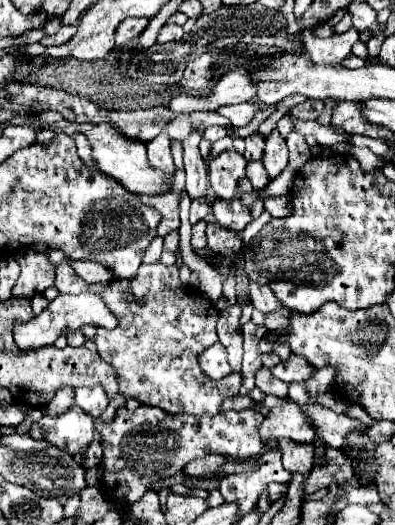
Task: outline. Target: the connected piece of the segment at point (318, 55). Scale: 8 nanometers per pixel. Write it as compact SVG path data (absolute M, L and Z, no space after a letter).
M355 28L333 38L317 38L313 30L303 30L301 34L305 42L305 52L311 62L325 66L339 66L351 54L351 46L359 40L359 32Z

